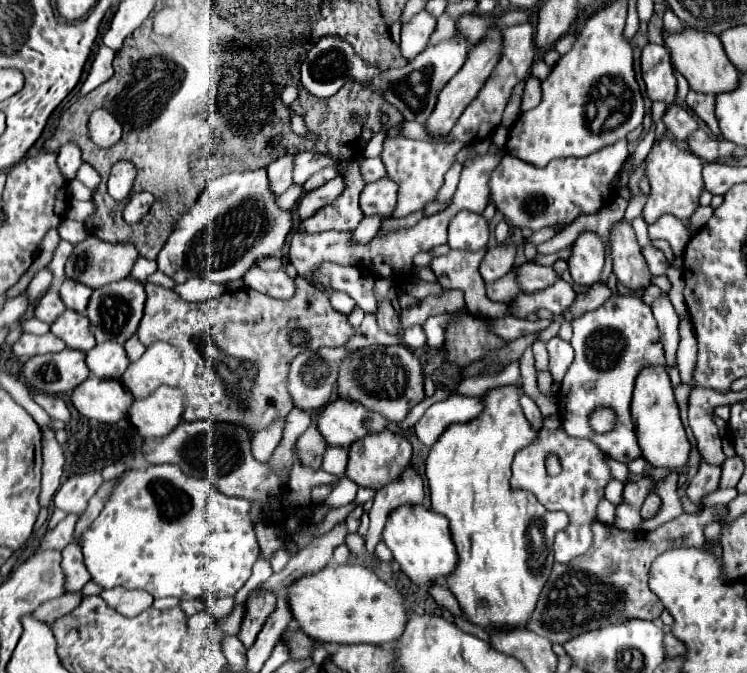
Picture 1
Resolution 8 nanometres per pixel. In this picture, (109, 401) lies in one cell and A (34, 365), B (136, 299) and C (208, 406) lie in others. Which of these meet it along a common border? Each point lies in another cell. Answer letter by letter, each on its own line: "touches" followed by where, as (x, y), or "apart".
A: touches (78, 384)
B: apart
C: apart

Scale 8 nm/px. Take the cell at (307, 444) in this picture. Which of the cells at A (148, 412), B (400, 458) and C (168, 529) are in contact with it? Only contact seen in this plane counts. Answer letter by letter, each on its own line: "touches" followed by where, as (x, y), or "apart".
A: apart
B: apart
C: apart

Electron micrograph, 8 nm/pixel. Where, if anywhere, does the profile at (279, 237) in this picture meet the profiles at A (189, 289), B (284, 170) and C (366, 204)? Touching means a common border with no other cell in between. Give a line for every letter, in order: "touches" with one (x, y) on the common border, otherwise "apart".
A: touches (199, 276)
B: touches (268, 184)
C: apart

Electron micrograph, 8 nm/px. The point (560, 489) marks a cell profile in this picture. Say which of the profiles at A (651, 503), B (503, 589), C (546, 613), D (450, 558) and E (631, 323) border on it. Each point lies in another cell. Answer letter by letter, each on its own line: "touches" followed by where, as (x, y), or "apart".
A: apart
B: touches (537, 498)
C: touches (584, 552)
D: apart
E: touches (586, 439)

